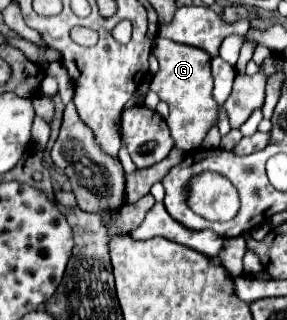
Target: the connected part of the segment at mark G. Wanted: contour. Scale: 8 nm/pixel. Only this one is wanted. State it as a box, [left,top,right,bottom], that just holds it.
[150,37,220,151]

